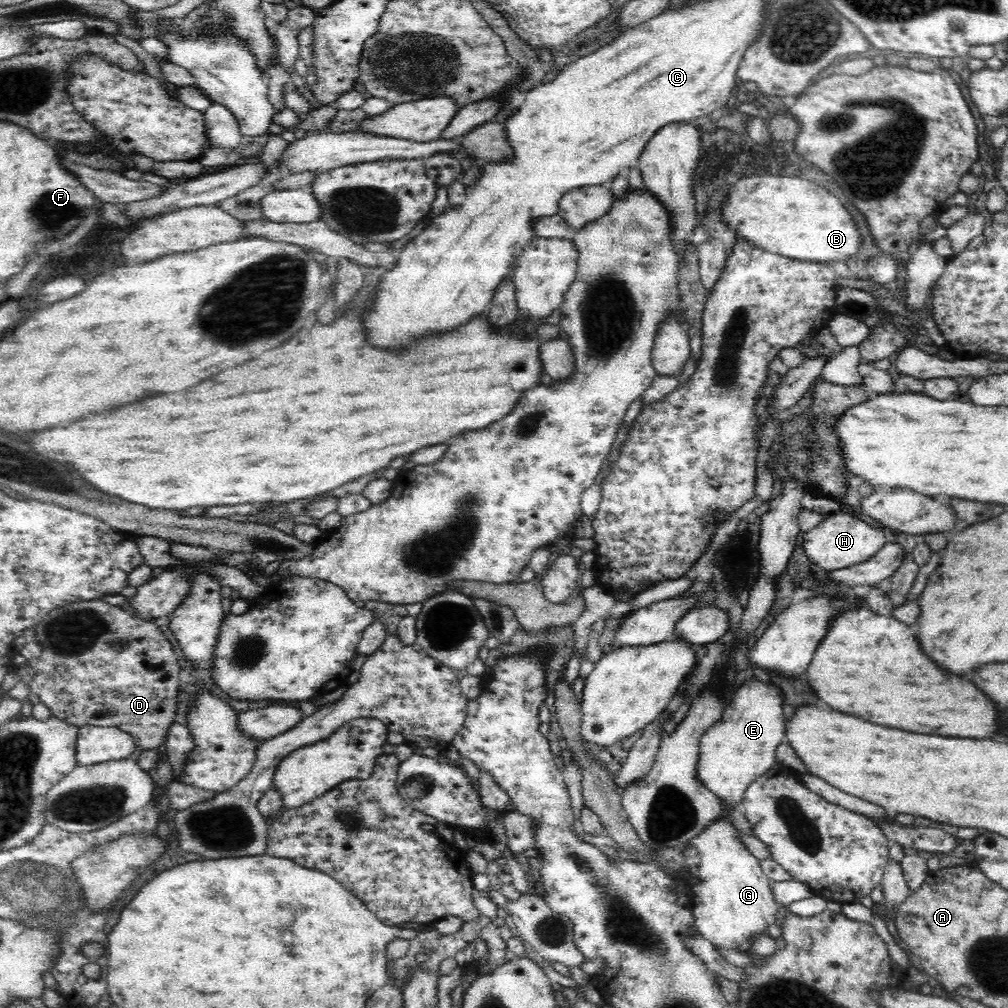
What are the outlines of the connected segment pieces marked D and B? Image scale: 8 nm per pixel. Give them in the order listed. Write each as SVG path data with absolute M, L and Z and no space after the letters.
M100 599L78 600L51 611L42 618L42 621L33 626L35 632L33 639L42 647L42 652L38 656L27 660L23 667L15 668L18 676L20 676L19 681L28 685L31 692L51 710L51 714L54 717L60 718L72 726L116 727L127 732L134 739L136 746L141 746L143 749L161 749L161 745L165 741L165 736L169 731L169 726L174 723L176 702L180 688L180 677L178 677L178 674L180 674L180 664L178 663L178 656L174 654L174 648L170 641L166 639L153 620L146 621L140 617L134 617L120 606L110 605Z
M756 173L742 177L730 186L728 200L722 208L724 221L728 228L734 229L736 236L740 235L752 245L770 250L770 253L782 255L791 259L816 261L832 264L834 261L847 261L852 258L863 242L860 232L852 219L852 215L844 207L842 200L818 186L816 182L798 176L775 176L766 173Z

